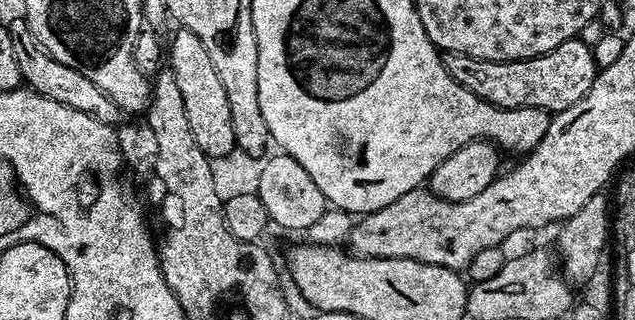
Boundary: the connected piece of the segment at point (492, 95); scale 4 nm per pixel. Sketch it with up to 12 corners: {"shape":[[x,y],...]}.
{"shape":[[591,43],[507,62],[446,52],[480,100],[557,112],[584,100],[600,67]]}

